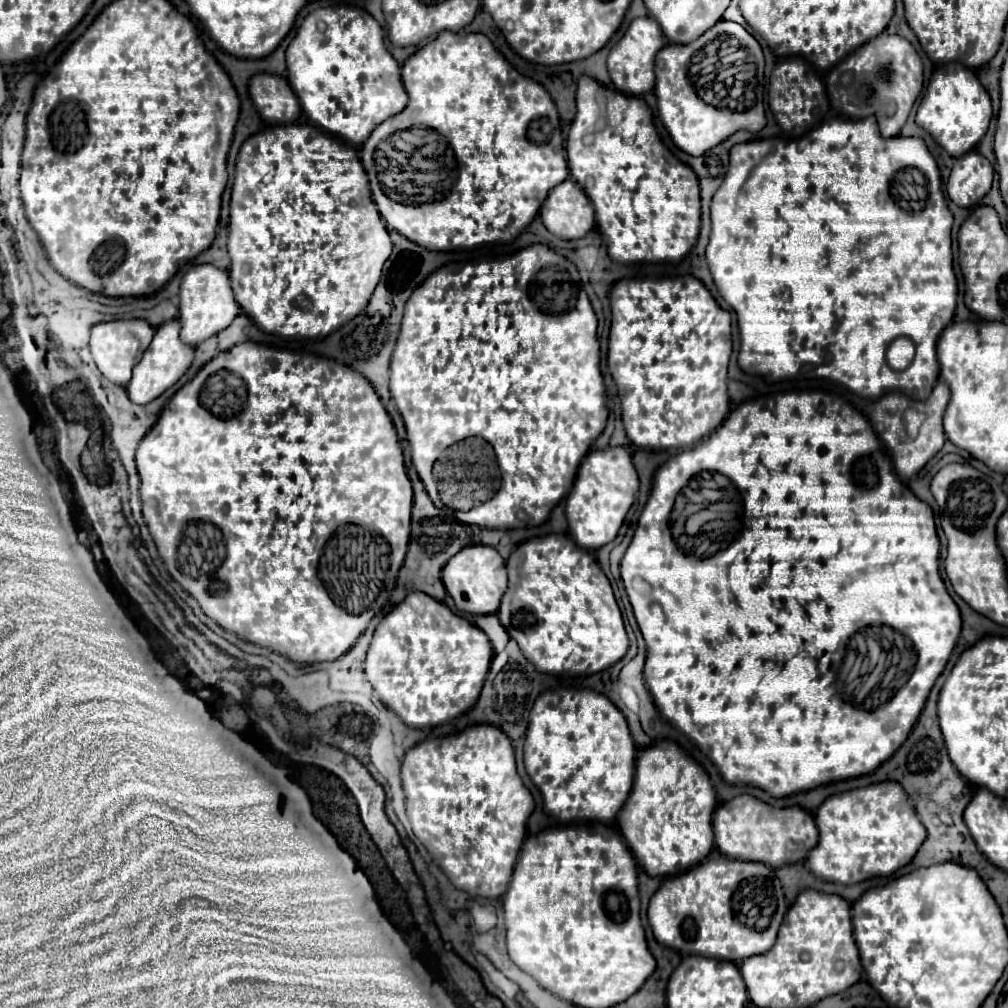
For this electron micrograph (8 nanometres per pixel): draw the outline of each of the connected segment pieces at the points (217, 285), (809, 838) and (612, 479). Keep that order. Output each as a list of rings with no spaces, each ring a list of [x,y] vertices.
[[[195,265],[191,267],[183,281],[179,291],[179,323],[181,323],[181,341],[195,347],[203,343],[205,339],[217,335],[219,331],[227,329],[233,319],[239,315],[239,305],[233,297],[233,289],[229,285],[229,273],[223,269],[217,269],[215,265]]]
[[[739,795],[718,805],[712,825],[715,846],[723,855],[739,861],[759,861],[773,869],[805,859],[819,837],[813,817],[801,807],[775,809],[753,795]]]
[[[609,447],[603,451],[597,451],[597,449],[591,451],[583,459],[579,473],[577,473],[577,479],[575,479],[575,485],[567,497],[565,513],[567,513],[569,535],[573,537],[573,541],[583,549],[593,549],[593,551],[611,543],[617,537],[617,531],[619,531],[629,507],[633,505],[637,491],[639,491],[637,471],[631,463],[631,453],[625,447]]]

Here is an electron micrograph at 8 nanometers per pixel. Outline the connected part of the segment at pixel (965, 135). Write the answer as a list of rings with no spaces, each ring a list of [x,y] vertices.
[[[957,61],[945,63],[933,71],[925,95],[917,107],[915,121],[919,127],[929,131],[931,137],[951,157],[961,157],[973,151],[979,145],[981,137],[987,133],[991,121],[991,99],[969,67]]]

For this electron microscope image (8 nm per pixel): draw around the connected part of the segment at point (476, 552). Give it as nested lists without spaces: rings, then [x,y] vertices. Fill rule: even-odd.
[[[467,545],[457,553],[457,557],[449,559],[449,565],[443,569],[443,583],[447,593],[453,597],[455,607],[475,615],[497,613],[499,601],[507,589],[507,571],[505,561],[497,553],[497,549],[487,545]]]

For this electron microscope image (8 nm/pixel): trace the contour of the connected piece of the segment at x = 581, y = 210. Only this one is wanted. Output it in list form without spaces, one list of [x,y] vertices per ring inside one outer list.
[[[565,179],[549,191],[541,207],[541,219],[553,235],[561,239],[579,239],[595,225],[595,209],[589,197],[585,197],[571,179]]]

